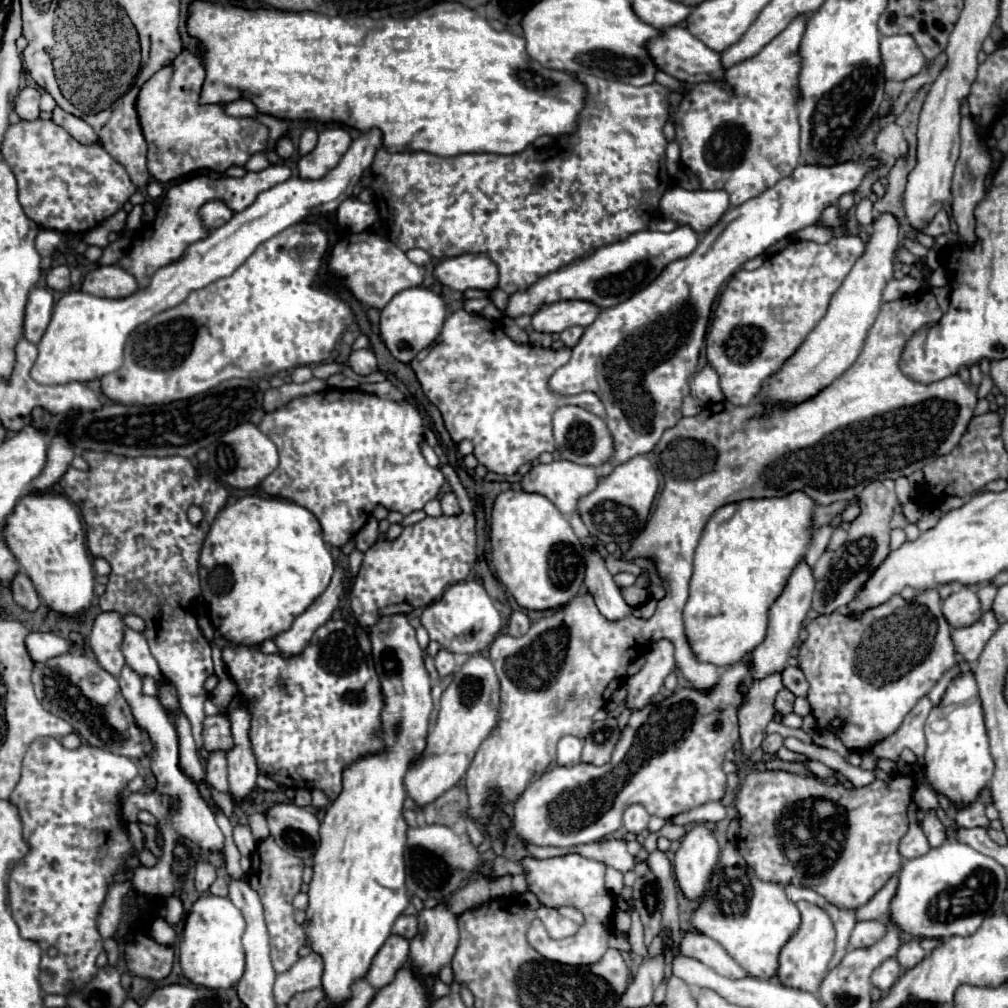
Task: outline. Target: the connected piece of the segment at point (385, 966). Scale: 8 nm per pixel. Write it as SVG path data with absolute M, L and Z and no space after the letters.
M392 934L384 946L378 950L378 954L374 956L366 980L378 990L384 988L386 984L390 984L396 976L396 972L400 968L404 968L408 964L408 940Z

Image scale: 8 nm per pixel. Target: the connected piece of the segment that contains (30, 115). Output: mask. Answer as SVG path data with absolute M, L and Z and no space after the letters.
M22 88L14 100L14 110L22 120L36 120L40 116L40 90Z

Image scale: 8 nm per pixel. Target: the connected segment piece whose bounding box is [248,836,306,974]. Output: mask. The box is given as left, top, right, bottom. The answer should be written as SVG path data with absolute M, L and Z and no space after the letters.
M272 836L264 838L258 842L254 854L252 854L252 870L248 876L248 884L258 892L262 906L264 906L264 918L266 918L266 926L268 926L268 934L270 934L270 956L272 956L272 964L276 974L286 972L300 956L298 950L306 944L306 934L304 928L294 920L294 906L292 906L292 898L300 892L302 886L302 870L304 870L304 862L298 856L292 856L288 852L284 852Z

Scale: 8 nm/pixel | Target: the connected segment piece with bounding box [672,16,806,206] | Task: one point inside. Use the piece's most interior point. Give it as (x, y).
(745, 157)

